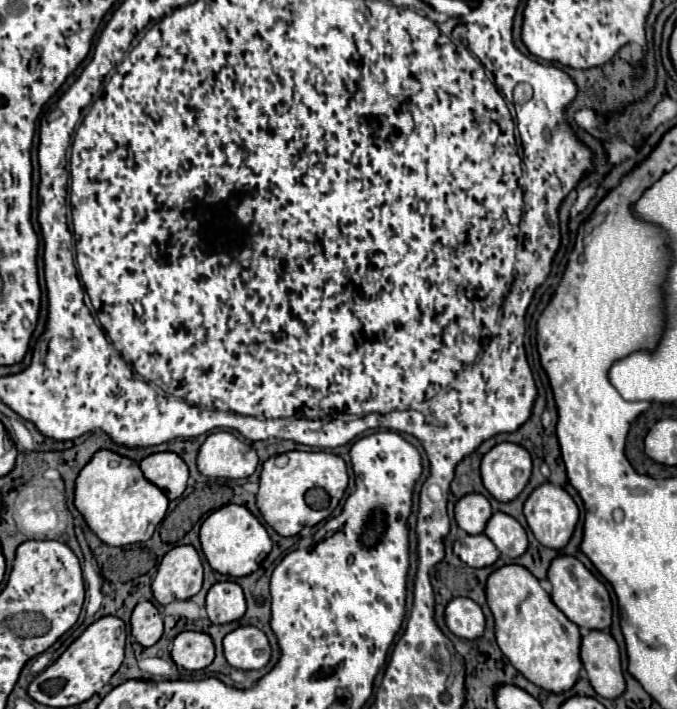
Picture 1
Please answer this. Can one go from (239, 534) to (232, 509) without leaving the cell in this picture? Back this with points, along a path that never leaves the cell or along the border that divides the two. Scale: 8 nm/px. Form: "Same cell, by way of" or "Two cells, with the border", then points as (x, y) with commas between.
Same cell, by way of (237, 521)

